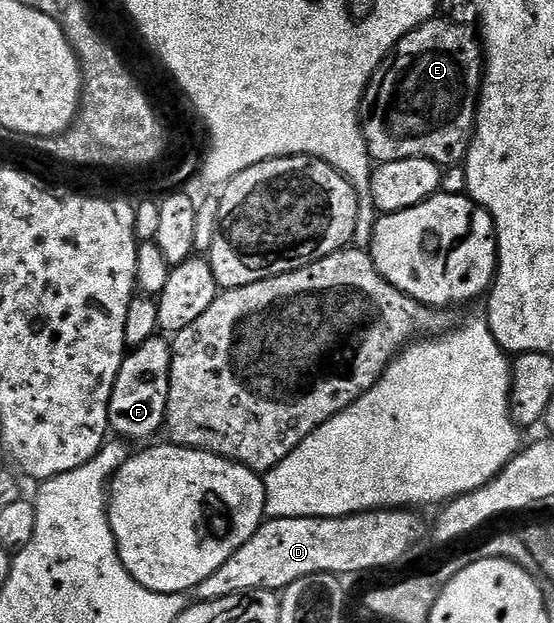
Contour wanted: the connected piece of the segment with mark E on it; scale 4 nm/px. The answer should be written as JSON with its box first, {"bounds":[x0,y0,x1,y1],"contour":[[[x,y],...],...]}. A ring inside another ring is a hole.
{"bounds":[360,19,484,167],"contour":[[[433,19],[427,21],[426,23],[422,23],[418,28],[414,31],[410,31],[407,35],[402,38],[399,43],[394,46],[394,48],[388,50],[388,54],[386,55],[386,59],[377,69],[374,71],[374,75],[370,79],[370,83],[366,87],[366,91],[364,92],[363,99],[360,100],[360,134],[364,136],[364,143],[368,148],[368,156],[372,158],[373,162],[383,163],[385,161],[397,161],[398,159],[430,159],[435,165],[439,165],[441,167],[452,167],[457,163],[463,162],[464,156],[468,153],[468,143],[472,139],[472,134],[476,128],[476,103],[480,100],[480,87],[482,84],[482,74],[484,72],[484,55],[482,52],[482,42],[480,40],[480,34],[477,32],[475,28],[471,25],[459,25],[458,23],[454,23],[453,21],[446,21],[443,19]]]}

